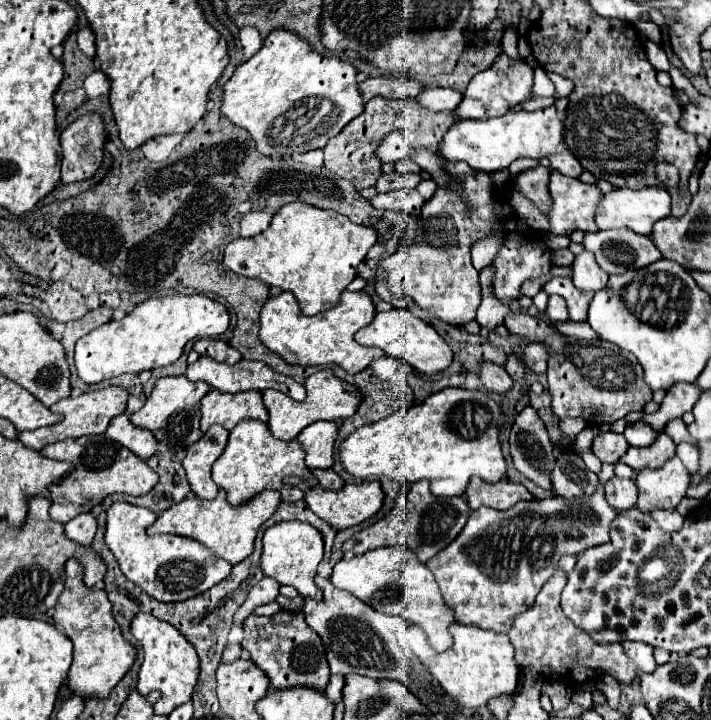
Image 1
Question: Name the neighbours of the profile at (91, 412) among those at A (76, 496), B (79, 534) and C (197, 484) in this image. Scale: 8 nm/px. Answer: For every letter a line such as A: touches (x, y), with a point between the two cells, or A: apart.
A: touches (70, 438)
B: apart
C: apart

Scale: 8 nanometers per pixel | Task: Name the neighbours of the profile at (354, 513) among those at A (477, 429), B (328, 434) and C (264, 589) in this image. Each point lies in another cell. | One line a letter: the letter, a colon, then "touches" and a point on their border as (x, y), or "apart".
A: touches (368, 479)
B: apart
C: apart

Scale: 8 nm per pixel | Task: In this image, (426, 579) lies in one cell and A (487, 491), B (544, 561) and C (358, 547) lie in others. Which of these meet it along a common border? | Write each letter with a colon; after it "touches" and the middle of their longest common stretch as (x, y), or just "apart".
A: apart
B: touches (440, 592)
C: touches (391, 545)

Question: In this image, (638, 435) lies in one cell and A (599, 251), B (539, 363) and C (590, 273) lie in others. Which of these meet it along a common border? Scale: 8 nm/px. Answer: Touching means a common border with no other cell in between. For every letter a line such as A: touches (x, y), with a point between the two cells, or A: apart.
A: apart
B: apart
C: apart

